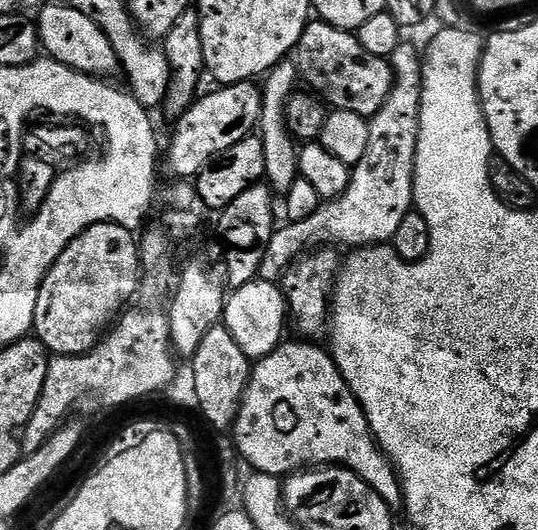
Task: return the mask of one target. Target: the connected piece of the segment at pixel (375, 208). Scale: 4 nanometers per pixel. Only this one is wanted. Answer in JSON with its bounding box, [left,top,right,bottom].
[259,42,422,281]

